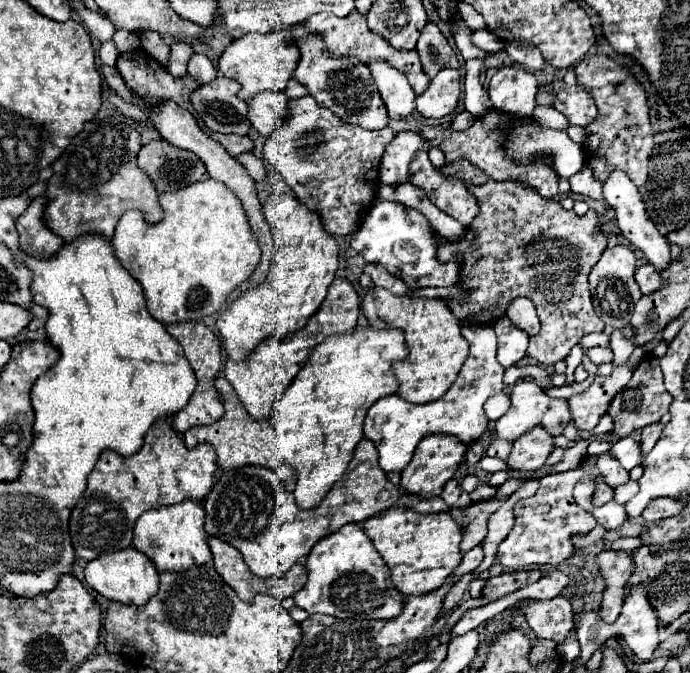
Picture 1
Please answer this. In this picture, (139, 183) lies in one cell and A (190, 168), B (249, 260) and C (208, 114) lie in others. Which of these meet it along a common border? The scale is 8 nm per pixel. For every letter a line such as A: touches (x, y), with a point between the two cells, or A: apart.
A: touches (145, 172)
B: touches (143, 213)
C: apart

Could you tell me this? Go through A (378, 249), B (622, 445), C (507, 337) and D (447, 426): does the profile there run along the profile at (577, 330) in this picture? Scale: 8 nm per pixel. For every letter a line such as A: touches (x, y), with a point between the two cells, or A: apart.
A: touches (449, 260)
B: apart
C: touches (527, 346)
D: touches (476, 324)

